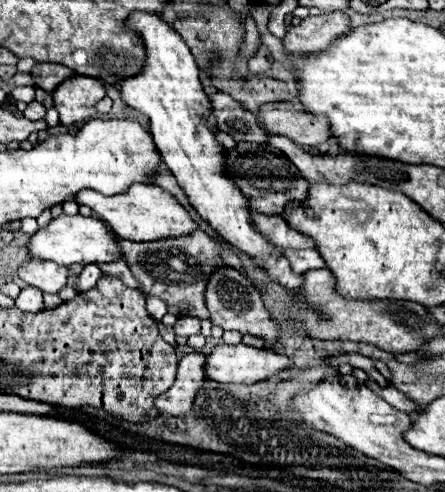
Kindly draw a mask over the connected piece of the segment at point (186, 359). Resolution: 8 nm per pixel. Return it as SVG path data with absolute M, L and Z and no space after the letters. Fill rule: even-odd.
M198 352L184 354L178 362L178 376L174 384L156 398L156 410L166 416L184 416L192 410L192 400L206 380L204 376L204 356Z

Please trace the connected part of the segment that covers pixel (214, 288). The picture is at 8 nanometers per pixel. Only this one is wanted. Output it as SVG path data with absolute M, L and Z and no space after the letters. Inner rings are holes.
M230 266L216 268L208 278L204 298L206 298L208 312L210 312L210 322L220 326L222 330L236 330L240 334L252 334L252 336L266 338L270 342L274 342L278 338L276 322L266 312L260 294L250 284L250 280L246 276L242 276L236 268L230 268Z

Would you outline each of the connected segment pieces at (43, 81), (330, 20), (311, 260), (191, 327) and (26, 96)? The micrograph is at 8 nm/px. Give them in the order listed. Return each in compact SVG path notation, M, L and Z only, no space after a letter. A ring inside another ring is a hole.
M36 64L32 68L32 76L38 88L44 88L46 92L54 92L56 86L60 86L68 78L74 78L76 74L62 64Z
M322 10L322 14L308 16L294 24L284 36L284 46L294 56L324 50L332 38L346 34L350 28L350 16L346 12Z
M282 250L280 254L290 262L294 274L304 274L306 270L326 266L316 250Z
M178 318L176 324L174 324L174 332L178 336L200 334L200 320L198 318Z
M16 86L12 90L12 98L22 100L22 102L32 102L34 100L34 88L32 86Z

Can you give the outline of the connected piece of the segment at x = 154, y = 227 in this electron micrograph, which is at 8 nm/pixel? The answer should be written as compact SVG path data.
M132 184L124 194L114 194L114 196L104 196L96 190L80 190L76 194L76 202L92 208L92 212L96 212L100 220L106 222L108 228L118 238L124 238L124 240L146 242L146 240L182 236L196 230L196 224L184 210L184 206L180 206L170 192L154 184Z

